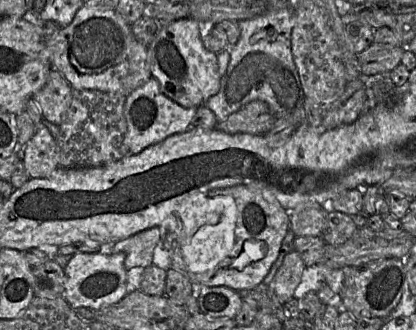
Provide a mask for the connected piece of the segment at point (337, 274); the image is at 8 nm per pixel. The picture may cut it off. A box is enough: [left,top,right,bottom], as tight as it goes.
[294,263,346,312]

